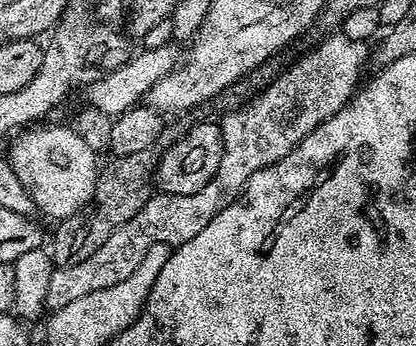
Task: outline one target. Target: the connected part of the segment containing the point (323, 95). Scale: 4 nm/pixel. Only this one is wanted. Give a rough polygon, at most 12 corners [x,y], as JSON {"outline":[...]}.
{"outline":[[324,36],[219,119],[199,193],[154,194],[91,257],[54,266],[46,308],[119,285],[191,241],[353,98],[369,43]]}

